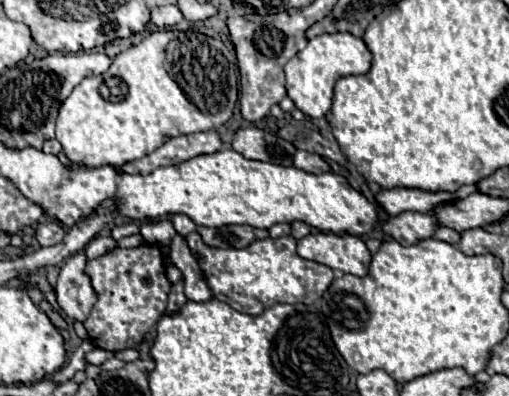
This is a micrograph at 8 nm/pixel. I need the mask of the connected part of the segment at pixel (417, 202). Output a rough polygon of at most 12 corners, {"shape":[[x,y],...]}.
{"shape":[[476,184],[456,194],[414,188],[380,190],[374,200],[390,216],[430,212],[438,202],[466,198]]}

